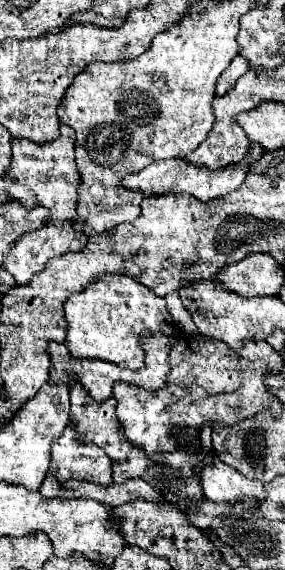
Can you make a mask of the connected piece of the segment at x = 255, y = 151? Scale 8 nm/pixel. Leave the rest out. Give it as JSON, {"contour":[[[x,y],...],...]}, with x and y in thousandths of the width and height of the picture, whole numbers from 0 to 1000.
{"contour":[[[877,253],[863,274],[828,284],[828,288],[800,288],[793,295],[765,295],[765,298],[737,298],[737,295],[716,295],[716,291],[695,291],[653,277],[589,277],[589,281],[554,281],[554,284],[533,284],[526,291],[512,291],[505,298],[477,302],[477,305],[449,305],[428,312],[428,323],[435,330],[456,330],[456,333],[491,333],[505,344],[526,344],[526,340],[589,340],[589,337],[660,337],[674,344],[688,344],[695,351],[709,354],[730,354],[744,347],[765,347],[765,344],[786,344],[814,333],[828,333],[863,305],[870,305],[870,295],[905,284],[926,270],[926,260],[912,253]]]}

